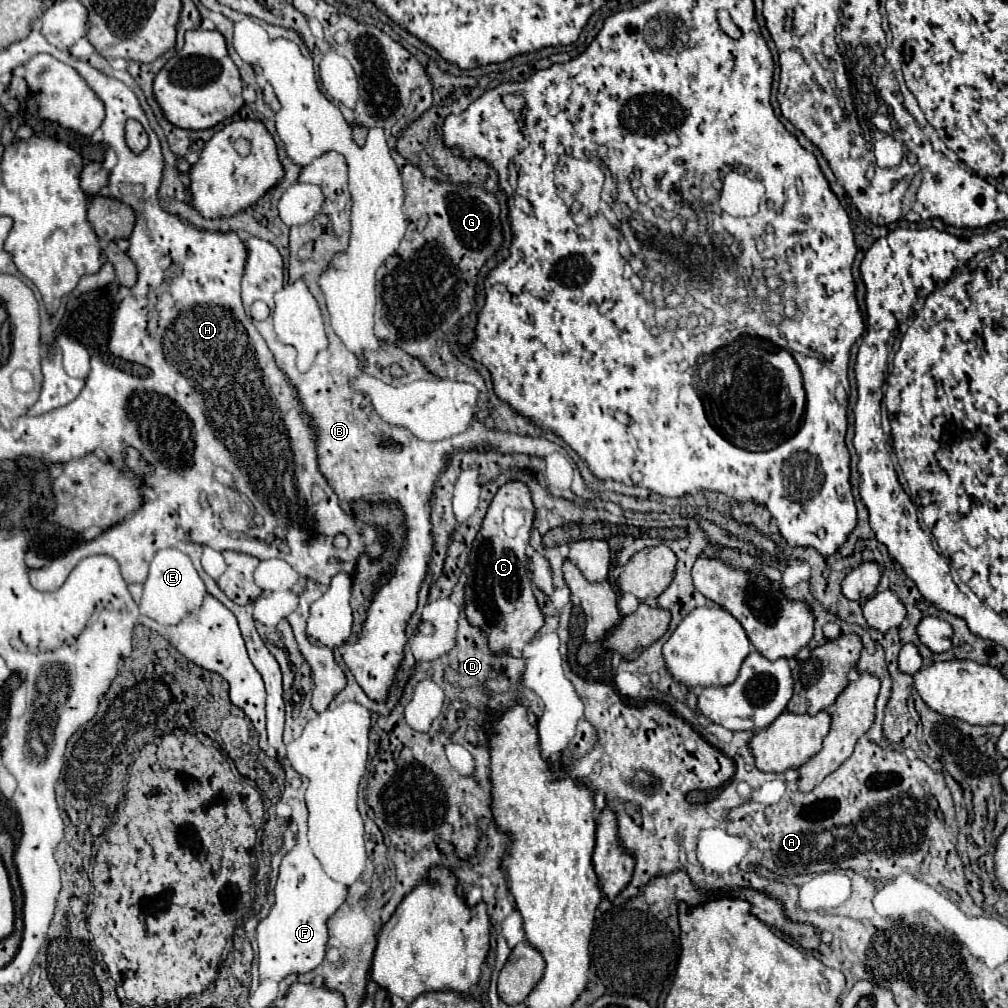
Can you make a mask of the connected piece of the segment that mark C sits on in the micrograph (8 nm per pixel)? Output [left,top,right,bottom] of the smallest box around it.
[464,482,544,658]

